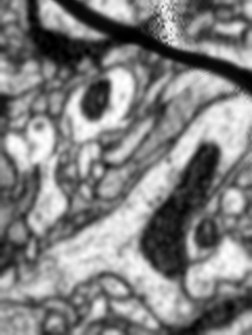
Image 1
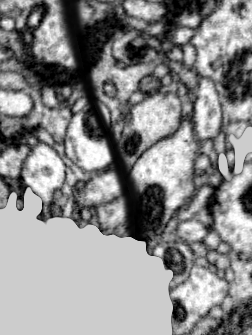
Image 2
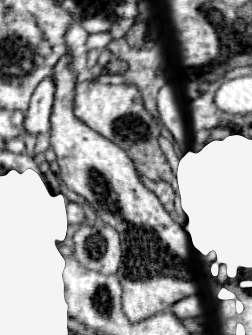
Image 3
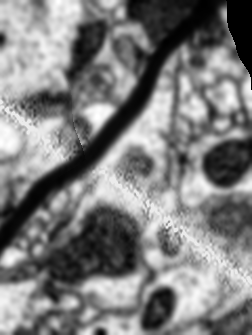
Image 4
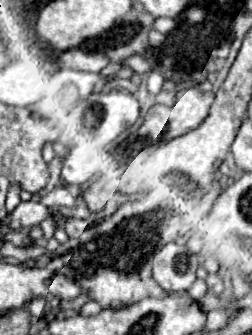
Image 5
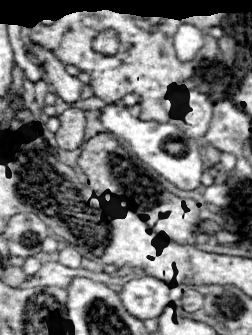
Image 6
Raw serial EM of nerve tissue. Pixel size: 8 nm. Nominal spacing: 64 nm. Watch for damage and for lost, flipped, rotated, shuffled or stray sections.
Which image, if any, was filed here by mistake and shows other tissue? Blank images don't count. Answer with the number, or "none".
none

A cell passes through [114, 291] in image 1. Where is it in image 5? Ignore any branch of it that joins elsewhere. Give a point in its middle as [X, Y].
[59, 285]

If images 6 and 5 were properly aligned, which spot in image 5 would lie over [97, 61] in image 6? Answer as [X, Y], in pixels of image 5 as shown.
[8, 181]

